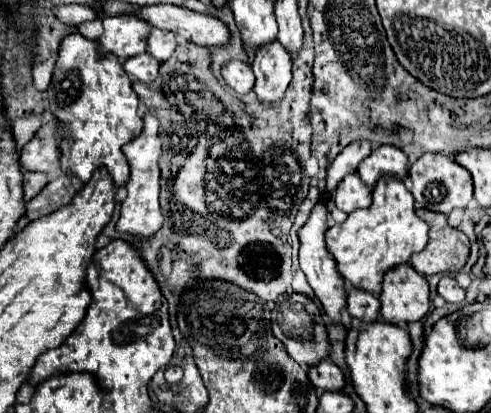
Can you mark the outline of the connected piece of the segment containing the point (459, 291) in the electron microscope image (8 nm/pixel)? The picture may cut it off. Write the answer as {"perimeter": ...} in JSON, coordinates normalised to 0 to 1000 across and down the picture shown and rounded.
{"perimeter":[[[900,671],[892,685],[892,709],[912,729],[912,734],[941,734],[949,705],[925,680],[925,671]]]}

